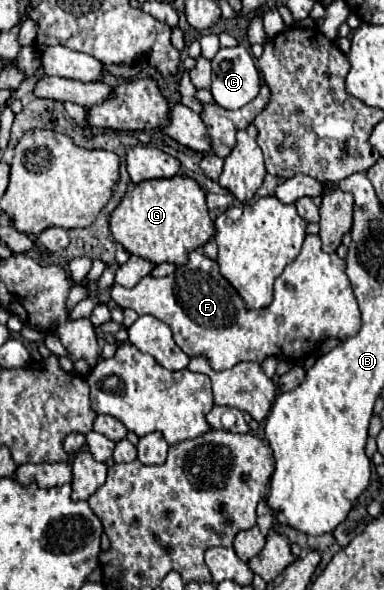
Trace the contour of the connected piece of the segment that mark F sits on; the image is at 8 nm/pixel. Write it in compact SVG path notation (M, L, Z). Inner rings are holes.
M307 236L301 254L275 280L275 300L265 308L265 312L247 310L239 294L235 294L233 286L221 276L217 262L209 260L199 250L191 252L187 264L179 268L179 274L171 274L165 278L145 276L133 288L123 288L121 284L113 284L111 298L121 308L133 308L137 314L151 314L163 320L171 328L173 340L179 344L179 348L189 358L201 354L207 356L213 370L229 370L243 360L263 362L269 356L281 356L295 362L299 358L307 358L323 338L349 338L355 336L361 328L361 312L357 308L357 300L353 296L349 278L345 274L345 260L337 258L335 254L323 252L319 236Z

